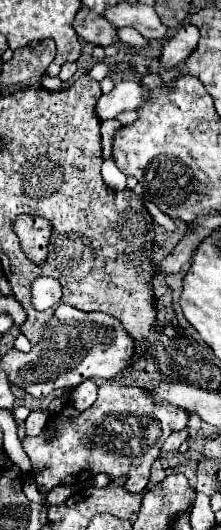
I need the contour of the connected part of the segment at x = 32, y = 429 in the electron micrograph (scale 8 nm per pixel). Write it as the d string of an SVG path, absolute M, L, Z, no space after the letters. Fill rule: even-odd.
M31 412L27 422L25 422L25 434L27 436L39 436L45 422L47 422L47 418L49 418L47 412Z

